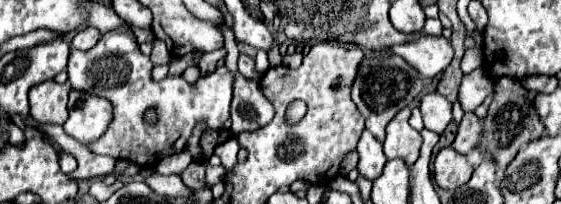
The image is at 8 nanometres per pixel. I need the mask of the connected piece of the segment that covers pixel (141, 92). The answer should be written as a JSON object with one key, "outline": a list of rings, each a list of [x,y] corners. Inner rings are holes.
{"outline":[[[117,28],[103,34],[97,46],[87,52],[75,48],[71,50],[67,72],[73,90],[93,92],[93,96],[103,96],[113,104],[113,120],[109,128],[101,140],[89,144],[93,154],[123,158],[135,162],[137,166],[151,168],[165,156],[177,152],[177,138],[181,138],[181,152],[199,120],[205,120],[207,128],[223,128],[223,122],[229,118],[233,98],[233,74],[227,66],[203,76],[193,86],[189,86],[181,76],[169,78],[169,84],[157,84],[151,78],[151,68],[153,64],[149,56],[139,52],[139,44],[129,28]],[[147,108],[157,112],[157,122],[147,122],[143,118]]]}

